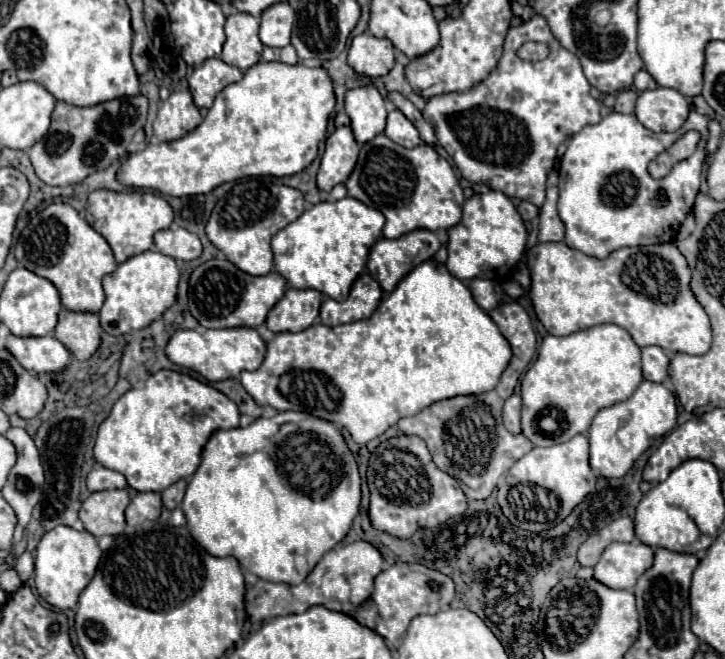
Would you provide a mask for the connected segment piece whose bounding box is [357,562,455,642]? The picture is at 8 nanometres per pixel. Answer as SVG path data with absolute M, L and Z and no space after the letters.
M395 562L375 578L375 592L367 602L359 606L357 614L367 624L367 628L375 630L385 640L395 642L405 634L409 622L415 616L435 614L441 606L447 606L453 600L453 594L455 586L449 576L421 564Z

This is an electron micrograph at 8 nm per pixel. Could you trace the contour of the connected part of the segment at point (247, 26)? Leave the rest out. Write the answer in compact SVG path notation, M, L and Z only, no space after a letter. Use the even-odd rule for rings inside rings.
M243 12L231 14L225 22L227 42L223 44L221 60L241 70L255 66L263 50L257 30L259 30L259 20L253 18L251 14L243 14Z

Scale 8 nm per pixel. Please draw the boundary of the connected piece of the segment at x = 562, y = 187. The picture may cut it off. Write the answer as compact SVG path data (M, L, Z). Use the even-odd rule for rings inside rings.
M695 110L689 112L687 122L681 126L677 132L661 132L653 134L645 126L641 126L635 118L635 114L617 114L611 112L607 114L599 124L585 126L579 130L567 146L565 156L561 158L559 166L559 218L565 224L565 244L569 248L575 248L587 256L593 258L607 258L611 252L625 248L625 246L647 246L647 244L661 244L665 240L665 230L671 234L677 234L681 222L689 214L691 206L695 204L695 196L699 194L699 184L701 184L701 170L705 162L705 144L709 140L709 130L707 130L707 116L697 114ZM697 130L701 132L701 142L695 150L693 156L681 162L681 166L673 166L671 174L665 176L663 180L655 180L647 172L647 164L657 158L661 152L665 152L675 140L679 140L685 132Z

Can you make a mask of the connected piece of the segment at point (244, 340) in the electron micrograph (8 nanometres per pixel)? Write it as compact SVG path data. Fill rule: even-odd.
M199 325L193 330L177 330L169 342L167 342L167 358L175 362L177 366L185 366L207 378L209 382L217 380L227 380L227 378L239 378L243 370L257 370L265 358L265 342L257 334L255 328L225 328L225 329L206 329Z

